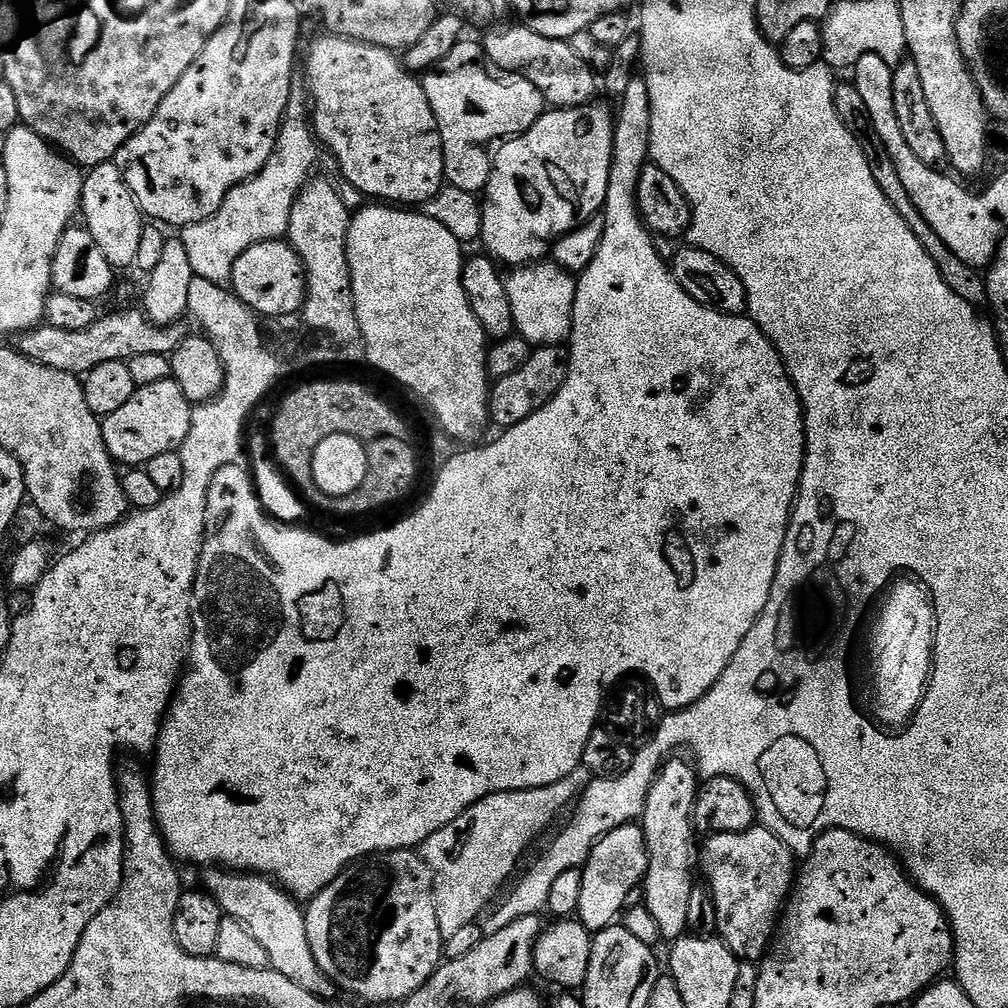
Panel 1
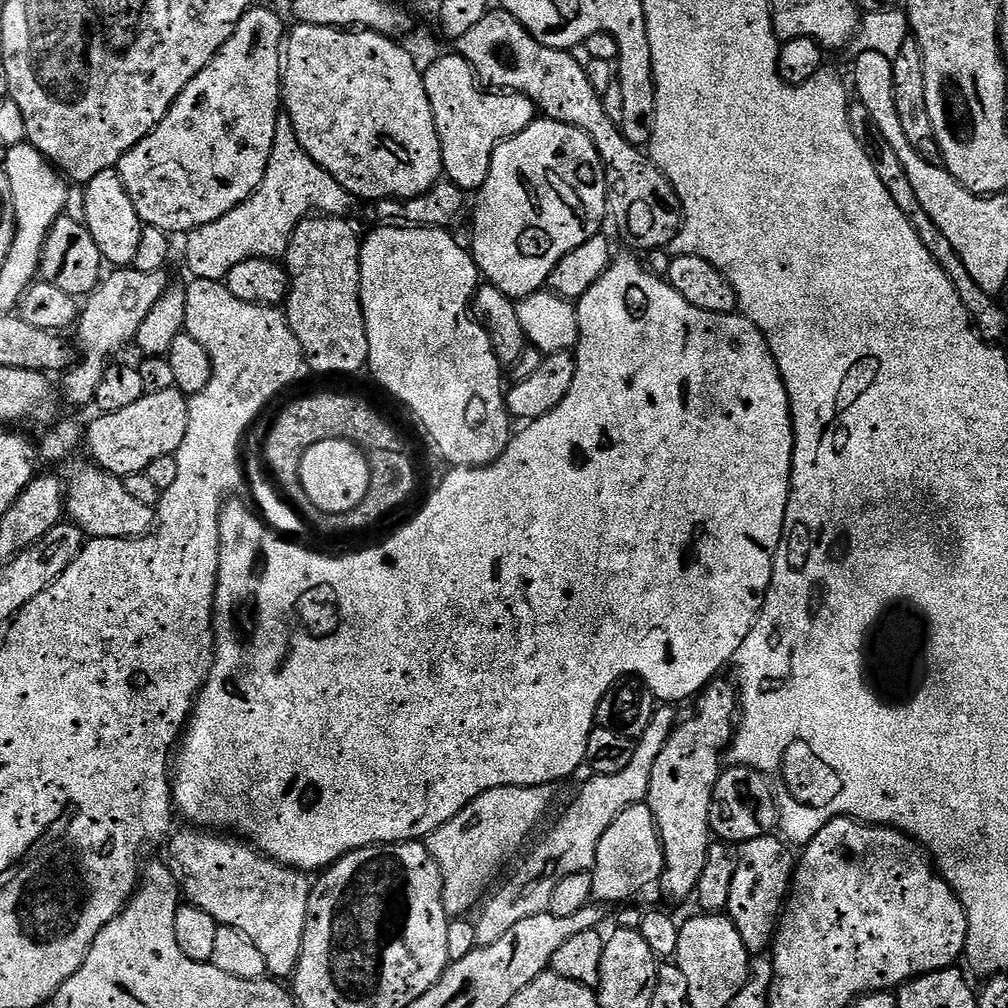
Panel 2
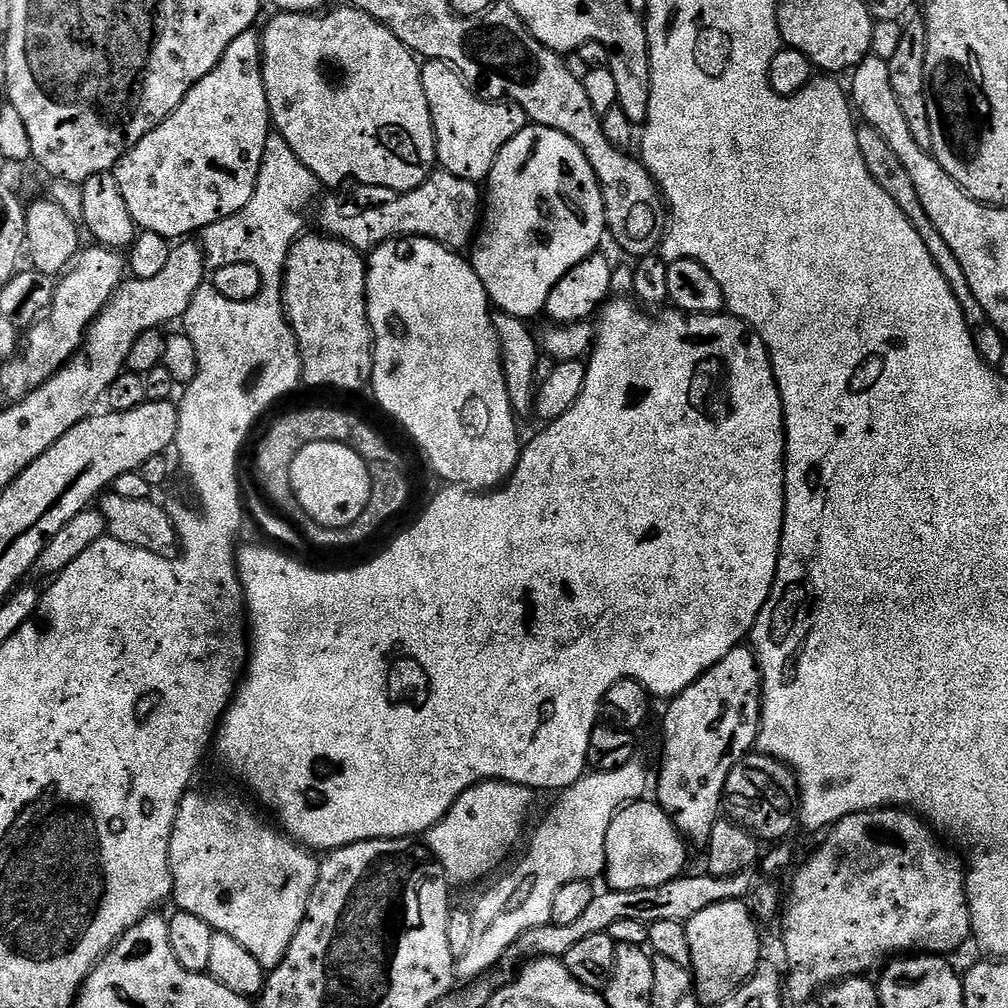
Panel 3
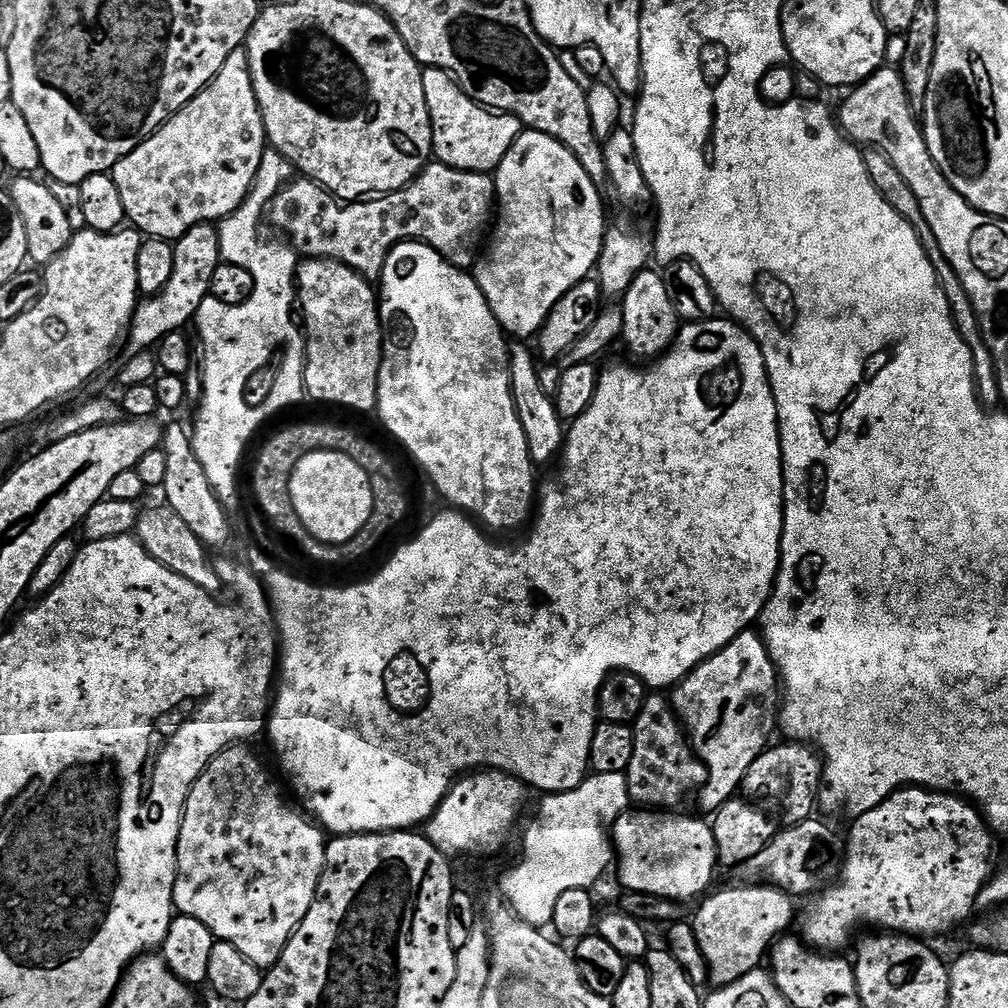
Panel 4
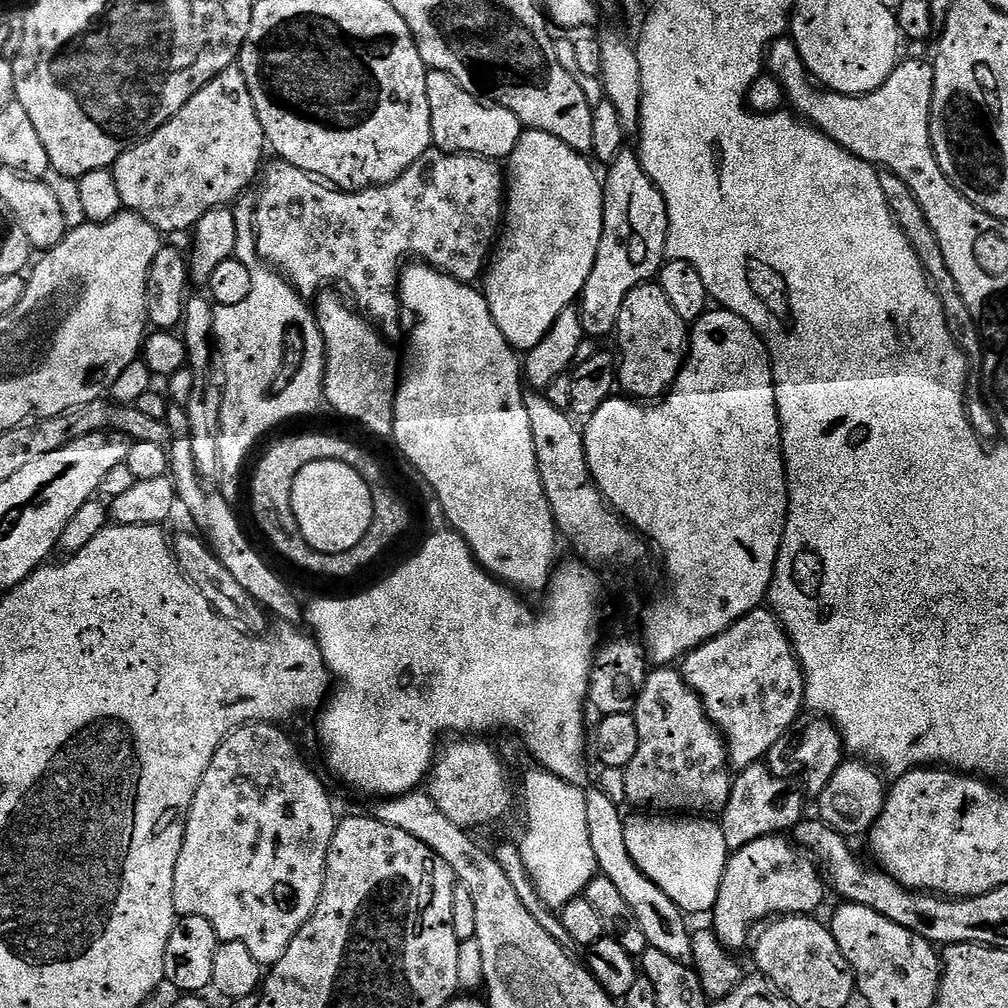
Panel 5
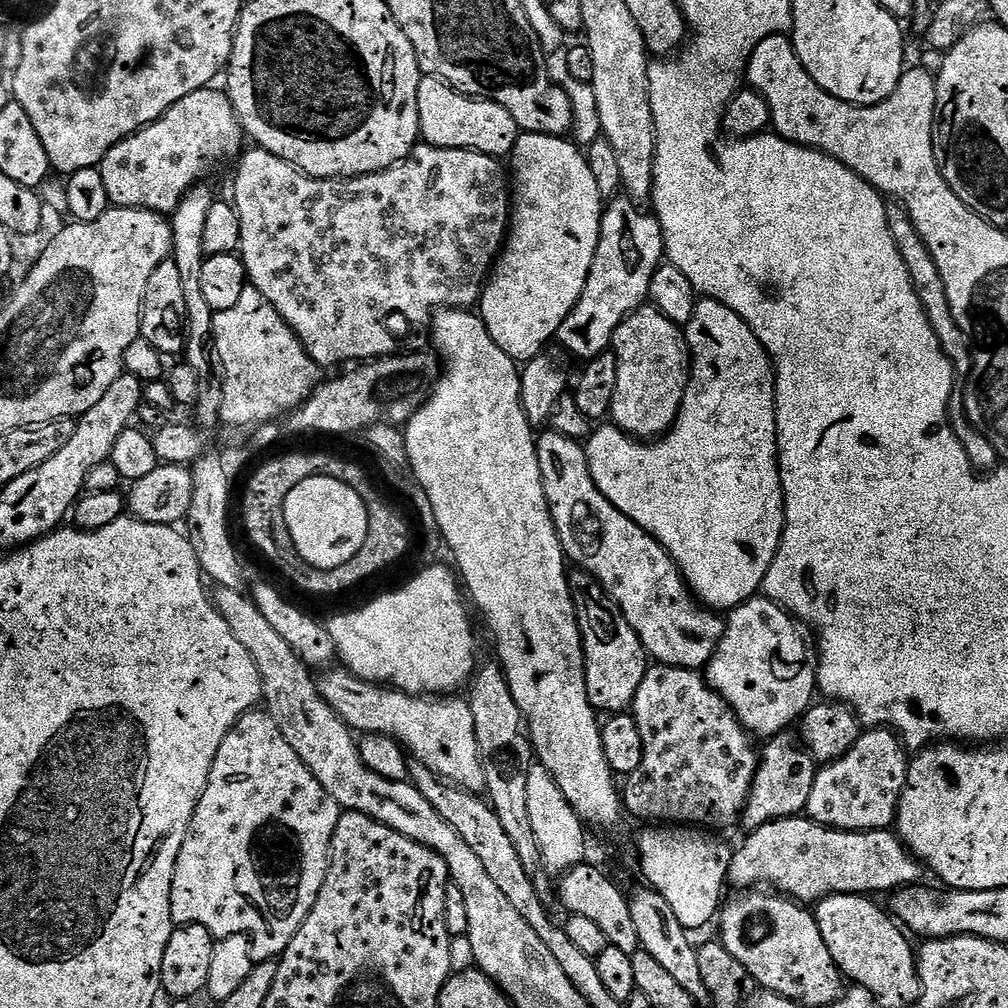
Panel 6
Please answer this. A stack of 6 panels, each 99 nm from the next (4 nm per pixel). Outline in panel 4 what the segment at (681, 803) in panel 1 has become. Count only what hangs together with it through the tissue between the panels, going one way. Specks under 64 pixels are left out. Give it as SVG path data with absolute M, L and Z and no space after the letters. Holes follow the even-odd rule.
M759 631L738 634L718 654L702 661L695 670L675 685L670 692L670 703L682 721L683 731L690 737L690 745L697 759L708 768L708 781L698 791L700 804L714 814L728 800L741 791L746 770L769 747L772 731L778 728L778 705L782 696L778 691L778 673L770 658L764 637Z

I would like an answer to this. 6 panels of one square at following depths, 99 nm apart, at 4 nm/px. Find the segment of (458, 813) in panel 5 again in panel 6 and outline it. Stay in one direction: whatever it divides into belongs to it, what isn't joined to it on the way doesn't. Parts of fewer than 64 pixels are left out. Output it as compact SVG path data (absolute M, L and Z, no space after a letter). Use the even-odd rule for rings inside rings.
M347 670L332 671L323 673L322 695L345 724L360 724L361 733L387 736L399 742L409 753L412 751L415 759L421 760L433 774L449 785L473 794L485 787L484 764L478 738L475 737L474 715L467 699L408 696L394 688L365 683Z

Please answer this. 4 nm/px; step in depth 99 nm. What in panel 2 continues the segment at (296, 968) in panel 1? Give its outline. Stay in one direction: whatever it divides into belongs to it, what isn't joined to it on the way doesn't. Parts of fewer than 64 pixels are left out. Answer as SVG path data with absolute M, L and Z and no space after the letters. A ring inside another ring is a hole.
M208 830L188 831L192 832L173 831L167 841L169 844L166 863L176 881L180 883L183 899L198 910L206 910L206 914L210 914L210 918L214 918L217 924L242 930L242 934L246 934L246 938L250 938L250 942L258 946L262 958L266 958L266 966L273 977L291 977L296 971L296 963L302 950L308 896L312 892L309 877L297 869L287 868L284 864L270 859L243 839L213 834Z

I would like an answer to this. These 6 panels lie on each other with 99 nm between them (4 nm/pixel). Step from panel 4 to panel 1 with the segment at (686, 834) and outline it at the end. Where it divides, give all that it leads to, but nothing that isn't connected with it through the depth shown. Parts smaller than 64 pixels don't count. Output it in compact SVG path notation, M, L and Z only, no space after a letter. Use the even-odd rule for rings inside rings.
M639 823L618 826L599 840L582 869L582 894L578 898L576 916L584 929L595 934L613 927L621 919L625 897L632 888L641 886L647 869L648 847Z

